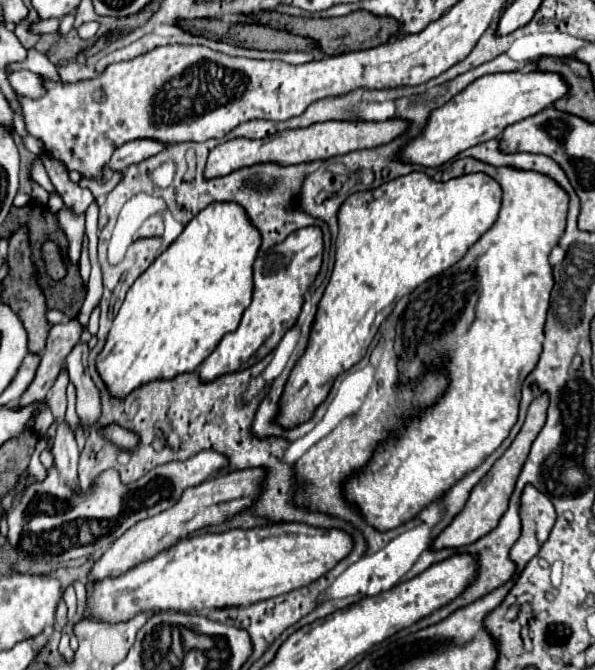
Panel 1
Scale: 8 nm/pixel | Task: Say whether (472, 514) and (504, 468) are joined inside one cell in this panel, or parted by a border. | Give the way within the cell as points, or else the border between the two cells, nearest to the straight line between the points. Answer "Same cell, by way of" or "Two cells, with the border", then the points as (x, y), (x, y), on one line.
Same cell, by way of (486, 512)

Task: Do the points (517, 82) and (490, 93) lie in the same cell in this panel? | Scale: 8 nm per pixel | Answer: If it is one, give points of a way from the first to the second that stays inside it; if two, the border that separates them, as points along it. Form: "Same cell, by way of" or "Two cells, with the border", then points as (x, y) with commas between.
Same cell, by way of (504, 89)

